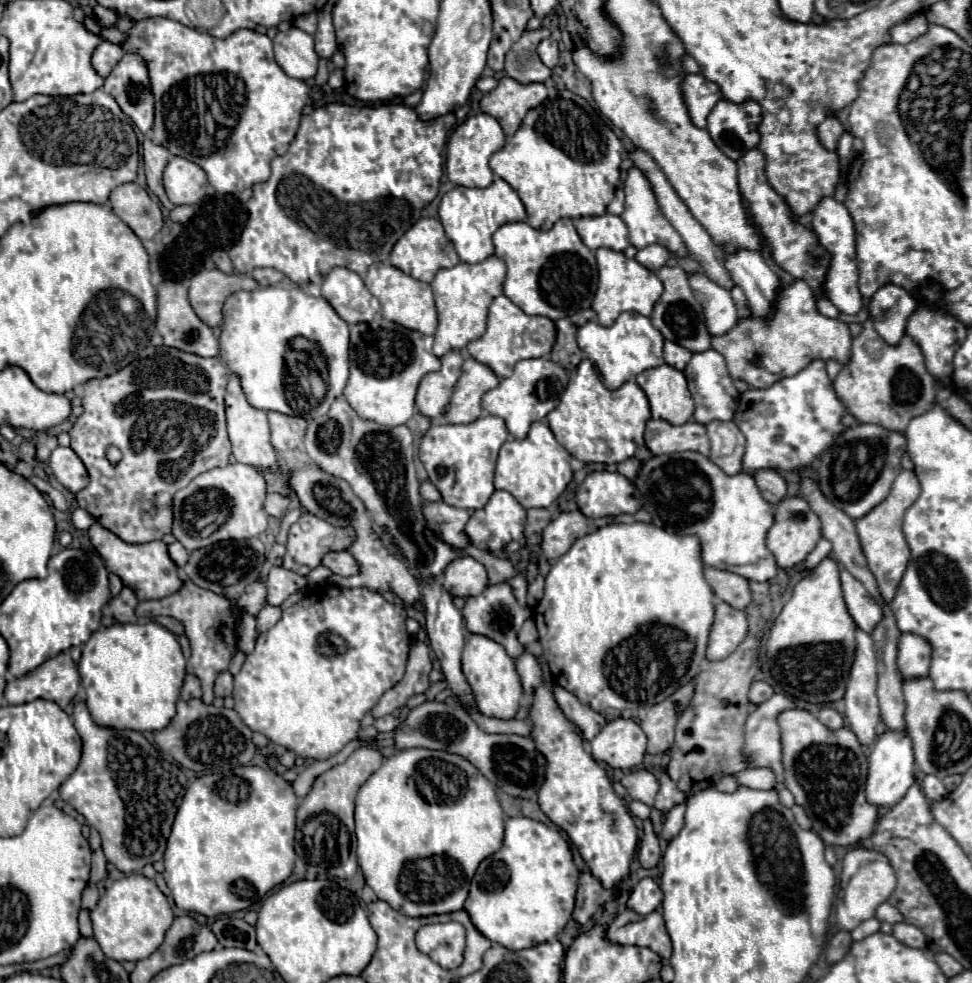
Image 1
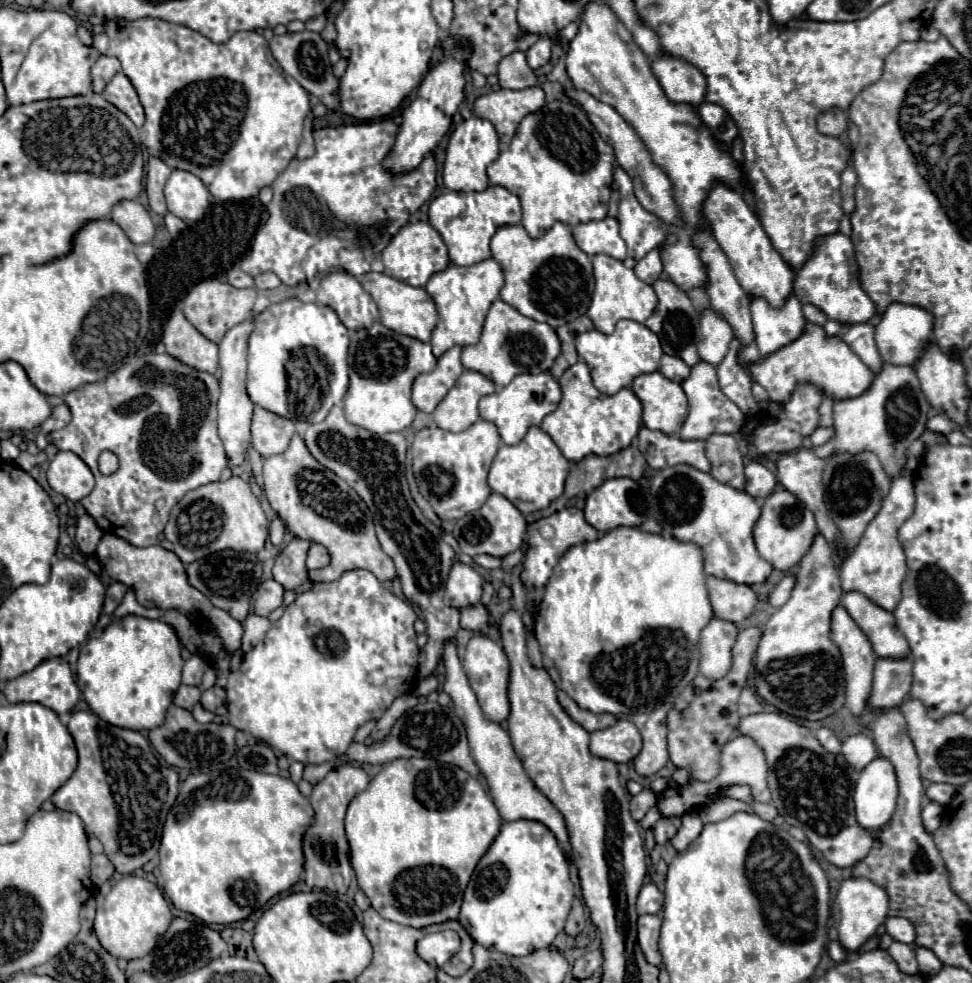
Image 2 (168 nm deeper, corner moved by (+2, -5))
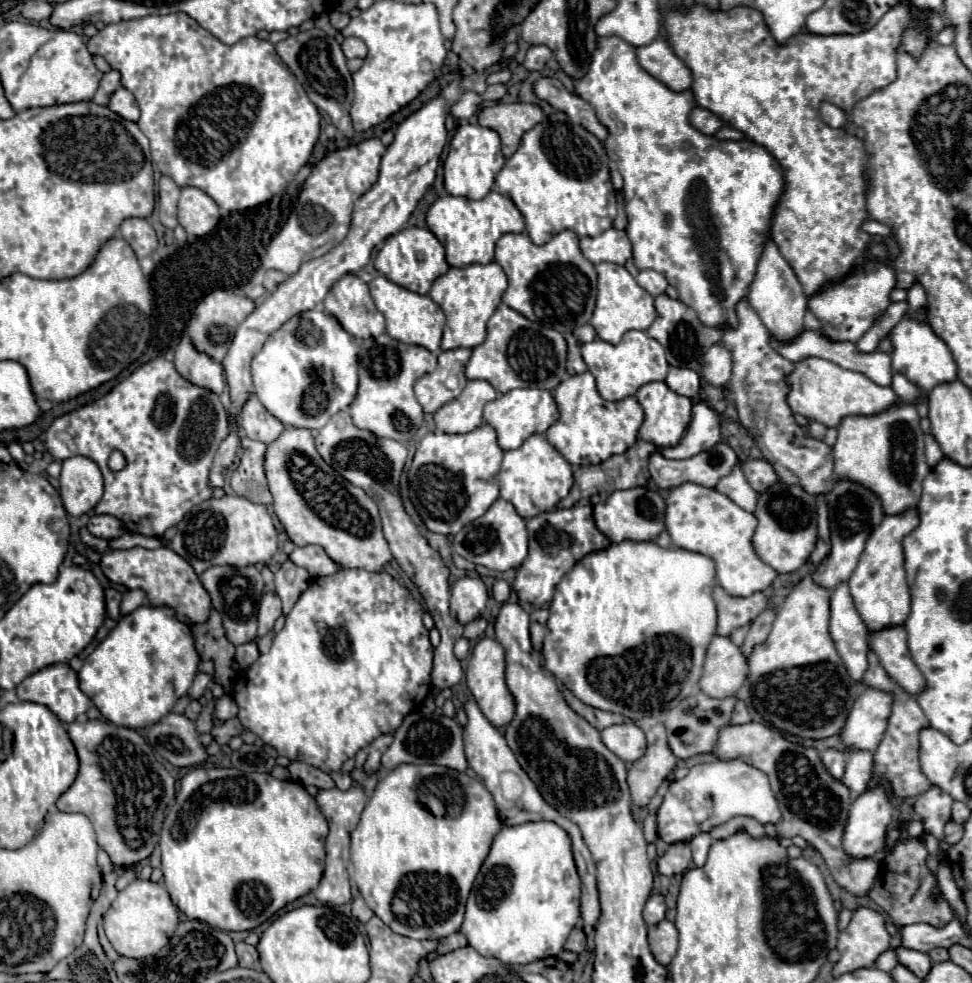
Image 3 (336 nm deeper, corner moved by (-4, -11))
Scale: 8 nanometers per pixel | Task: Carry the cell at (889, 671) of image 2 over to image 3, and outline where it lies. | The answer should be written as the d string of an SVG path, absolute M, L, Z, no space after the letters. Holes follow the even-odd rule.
M864 689L854 701L854 707L842 729L842 743L846 749L874 751L882 741L892 709L890 693L878 689Z

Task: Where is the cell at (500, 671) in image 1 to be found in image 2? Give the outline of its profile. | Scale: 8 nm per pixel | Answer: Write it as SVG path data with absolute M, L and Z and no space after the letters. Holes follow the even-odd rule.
M476 635L470 639L470 643L466 645L466 653L462 659L462 667L468 675L468 681L478 697L478 703L486 715L488 721L494 723L502 723L508 713L510 713L510 705L508 705L508 677L510 677L510 663L508 657L502 649L500 643L492 641L486 635Z

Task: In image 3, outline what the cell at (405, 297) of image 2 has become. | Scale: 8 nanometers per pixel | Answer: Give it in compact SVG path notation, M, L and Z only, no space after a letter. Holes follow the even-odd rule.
M378 275L370 281L370 295L376 303L376 309L386 317L386 331L392 339L398 339L400 343L408 343L408 345L420 345L426 347L428 351L440 349L440 339L446 319L442 309L428 295L412 293L388 281L384 275Z

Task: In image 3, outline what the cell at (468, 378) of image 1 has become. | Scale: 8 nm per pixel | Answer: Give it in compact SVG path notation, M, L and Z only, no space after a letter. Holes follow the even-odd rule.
M468 381L464 391L434 413L434 423L444 433L468 433L482 423L482 409L498 397L488 381Z

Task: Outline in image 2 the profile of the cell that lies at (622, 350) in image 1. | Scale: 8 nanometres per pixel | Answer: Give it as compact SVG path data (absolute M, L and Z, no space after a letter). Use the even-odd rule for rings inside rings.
M622 319L616 323L612 335L604 335L596 329L580 333L576 337L576 351L578 357L590 367L594 387L604 395L614 395L624 387L630 387L634 377L642 373L652 373L658 369L662 347L656 333L652 333L646 325Z

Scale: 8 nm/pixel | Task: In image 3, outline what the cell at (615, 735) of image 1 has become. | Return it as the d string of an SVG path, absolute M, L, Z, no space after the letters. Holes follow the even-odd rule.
M622 723L614 727L606 727L602 731L604 745L618 755L622 761L638 761L646 751L644 731L634 723Z

